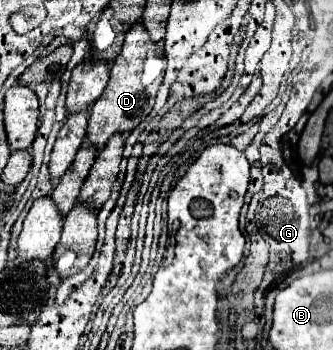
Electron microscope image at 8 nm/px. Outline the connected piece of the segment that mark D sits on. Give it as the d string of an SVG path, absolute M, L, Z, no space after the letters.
M137 22L131 26L131 30L125 36L121 54L113 60L111 64L111 74L109 74L109 84L103 92L103 96L93 104L91 108L91 116L87 122L87 142L93 142L93 146L97 146L97 150L101 150L105 146L105 142L119 132L131 132L139 126L139 122L153 110L153 102L155 102L155 94L159 84L163 82L163 72L157 72L157 82L155 86L145 88L141 84L141 76L145 70L145 60L147 56L157 50L157 46L151 42L149 34L145 32L143 24Z

